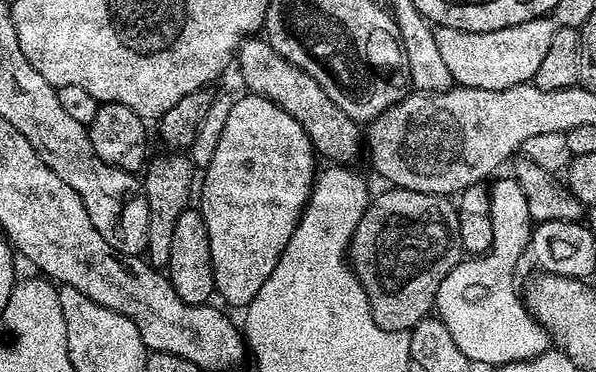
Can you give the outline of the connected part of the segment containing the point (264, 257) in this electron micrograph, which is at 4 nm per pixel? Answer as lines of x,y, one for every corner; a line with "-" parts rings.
250,92
244,93
244,95
244,98
241,96
235,98
233,108
229,112
229,121
226,122
225,129
221,132
221,141
217,144
217,152
213,152
213,160
209,160
209,164
205,168
204,174
207,175
204,178
202,175
201,189
197,194
197,209
205,220
205,228
209,228
209,252
211,253
211,263
215,269
215,288
218,297
223,297
229,305
239,306
239,308
246,308
253,300
253,296
257,296
257,292
261,292
261,284
265,284
265,280
269,280
269,272
273,272
281,252
285,252
285,244
289,244
289,236
293,236
293,232
297,228
299,218
307,206
312,185
317,177
317,165
315,166
317,155
311,146
305,128
301,128
301,124
297,124
297,120
293,120
293,116
289,116
289,112
285,112
285,108
273,104
273,100

